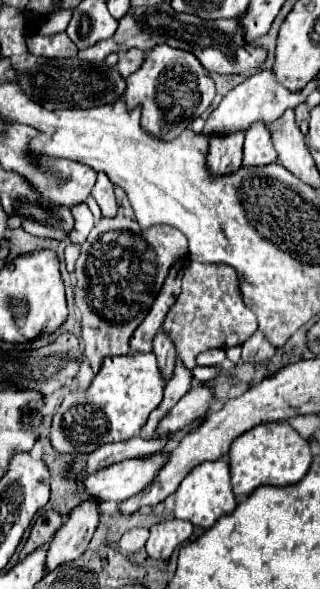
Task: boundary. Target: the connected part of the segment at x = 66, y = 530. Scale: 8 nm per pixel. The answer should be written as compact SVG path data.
M85 499L67 515L63 525L51 539L51 547L47 553L47 571L55 569L61 563L79 559L85 553L97 525L99 503L95 499Z

